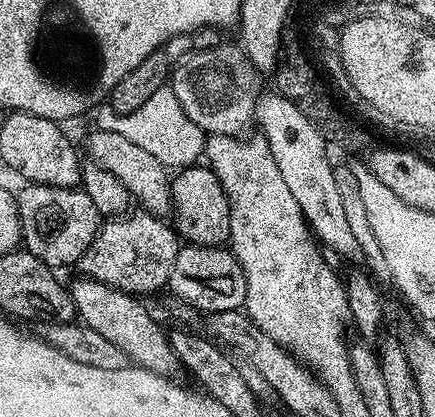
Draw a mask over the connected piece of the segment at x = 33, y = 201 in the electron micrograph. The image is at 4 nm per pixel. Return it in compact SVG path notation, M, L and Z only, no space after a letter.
M29 183L17 190L18 214L22 224L22 245L26 252L36 255L44 264L55 271L62 271L65 265L77 266L78 260L92 247L103 216L96 211L92 199L88 199L81 187L65 189L51 185L32 185Z

